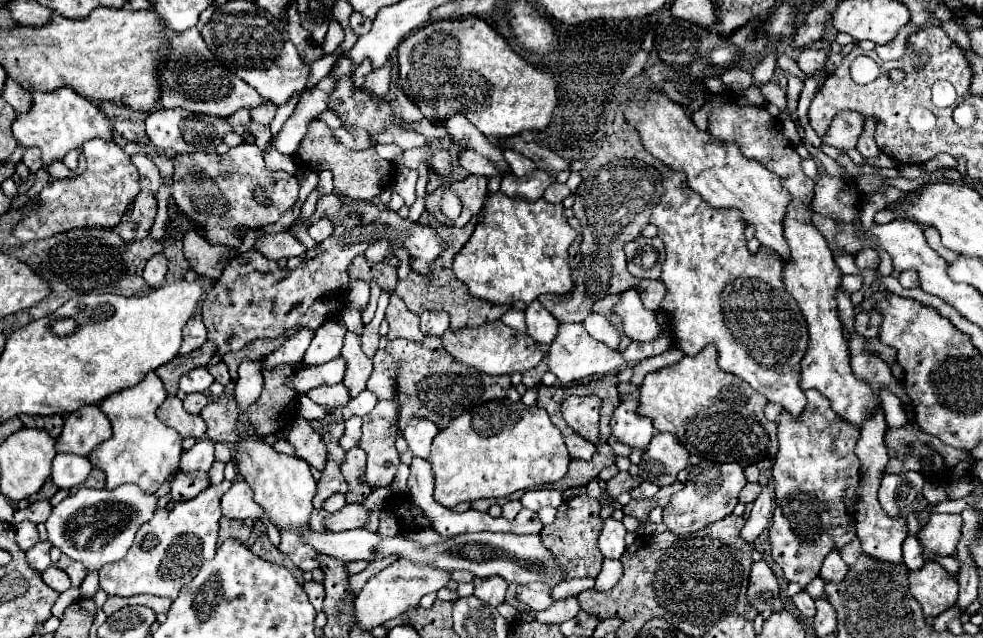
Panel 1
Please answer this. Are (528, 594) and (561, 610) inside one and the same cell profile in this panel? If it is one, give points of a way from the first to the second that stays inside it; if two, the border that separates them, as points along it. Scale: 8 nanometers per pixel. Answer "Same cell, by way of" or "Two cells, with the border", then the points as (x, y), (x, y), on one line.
Two cells, with the border (530, 610), (545, 611), (546, 609), (550, 609), (550, 607), (552, 607), (555, 600)

